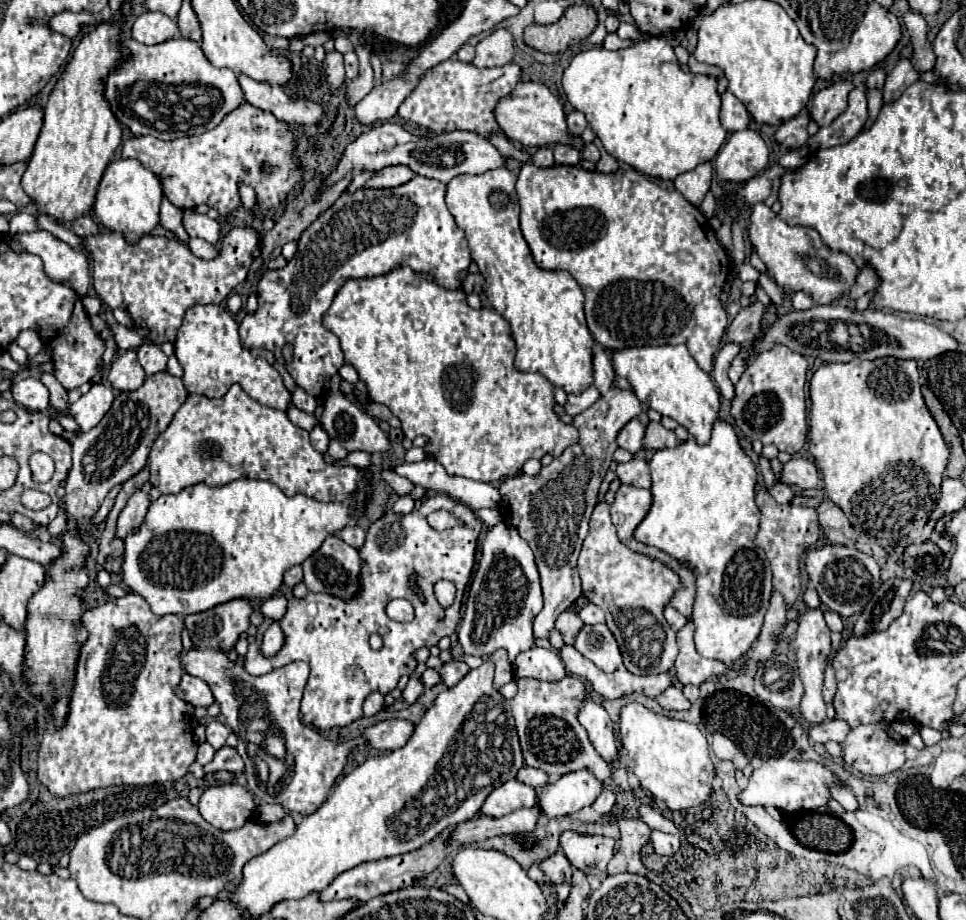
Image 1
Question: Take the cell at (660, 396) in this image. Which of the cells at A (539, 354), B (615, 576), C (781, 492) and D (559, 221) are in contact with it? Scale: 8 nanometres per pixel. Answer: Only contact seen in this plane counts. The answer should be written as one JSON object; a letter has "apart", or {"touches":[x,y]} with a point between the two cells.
{"A":"apart","B":"apart","C":"apart","D":{"touches":[665,345]}}

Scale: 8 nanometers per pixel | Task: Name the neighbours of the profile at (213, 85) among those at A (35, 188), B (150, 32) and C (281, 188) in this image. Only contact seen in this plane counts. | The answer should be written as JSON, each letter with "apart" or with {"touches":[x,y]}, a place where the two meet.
{"A":{"touches":[102,87]},"B":{"touches":[155,43]},"C":{"touches":[189,135]}}

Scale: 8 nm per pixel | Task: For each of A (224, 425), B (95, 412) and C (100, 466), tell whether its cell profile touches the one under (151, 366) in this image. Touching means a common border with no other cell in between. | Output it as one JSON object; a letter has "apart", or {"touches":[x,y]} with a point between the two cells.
{"A":"apart","B":"apart","C":{"touches":[156,372]}}

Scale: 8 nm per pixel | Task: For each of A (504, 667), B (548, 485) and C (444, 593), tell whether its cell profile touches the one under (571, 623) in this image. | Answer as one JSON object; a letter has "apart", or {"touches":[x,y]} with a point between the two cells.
{"A":"apart","B":{"touches":[558,615]},"C":"apart"}

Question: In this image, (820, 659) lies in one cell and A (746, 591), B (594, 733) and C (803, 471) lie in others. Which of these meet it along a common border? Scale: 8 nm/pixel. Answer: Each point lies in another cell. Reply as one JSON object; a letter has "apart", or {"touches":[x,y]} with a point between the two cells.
{"A":"apart","B":"apart","C":"apart"}

